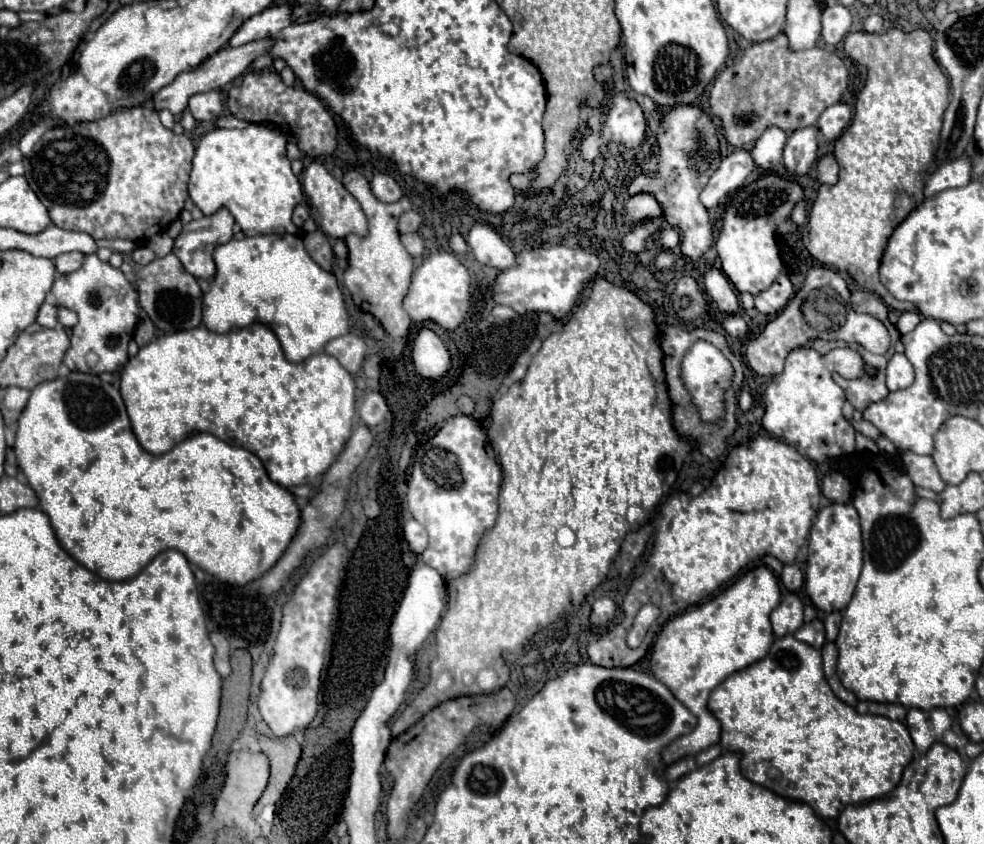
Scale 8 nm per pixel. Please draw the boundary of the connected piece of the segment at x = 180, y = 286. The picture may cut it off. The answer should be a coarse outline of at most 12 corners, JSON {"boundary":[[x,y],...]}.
{"boundary":[[174,254],[136,270],[162,332],[198,328],[202,290]]}

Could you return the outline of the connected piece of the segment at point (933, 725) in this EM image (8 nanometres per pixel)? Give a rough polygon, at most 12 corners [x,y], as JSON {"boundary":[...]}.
{"boundary":[[944,708],[908,710],[906,726],[920,754],[952,726]]}

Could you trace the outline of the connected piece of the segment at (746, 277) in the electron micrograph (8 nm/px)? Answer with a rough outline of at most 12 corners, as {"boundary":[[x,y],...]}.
{"boundary":[[774,172],[742,186],[716,240],[736,290],[780,274],[776,230],[804,188]]}

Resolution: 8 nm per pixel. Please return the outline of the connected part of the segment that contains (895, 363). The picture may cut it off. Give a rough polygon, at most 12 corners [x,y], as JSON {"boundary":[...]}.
{"boundary":[[894,354],[886,368],[890,392],[914,382],[914,368],[904,354]]}

